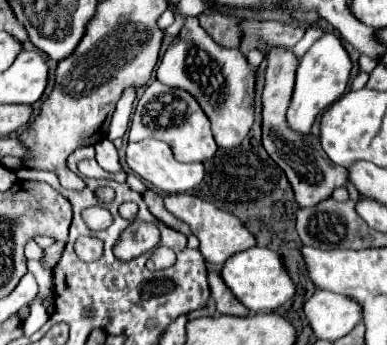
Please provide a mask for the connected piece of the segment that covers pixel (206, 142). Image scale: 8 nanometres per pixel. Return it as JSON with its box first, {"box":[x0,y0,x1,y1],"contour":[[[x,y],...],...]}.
{"box":[129,80,217,162],"contour":[[[159,80],[151,82],[141,100],[135,106],[135,114],[131,118],[129,126],[129,140],[131,142],[141,142],[147,138],[157,138],[163,140],[171,146],[173,154],[181,162],[205,162],[217,152],[217,144],[211,134],[211,124],[205,112],[199,108],[197,100],[181,90],[181,88],[167,88]]]}

